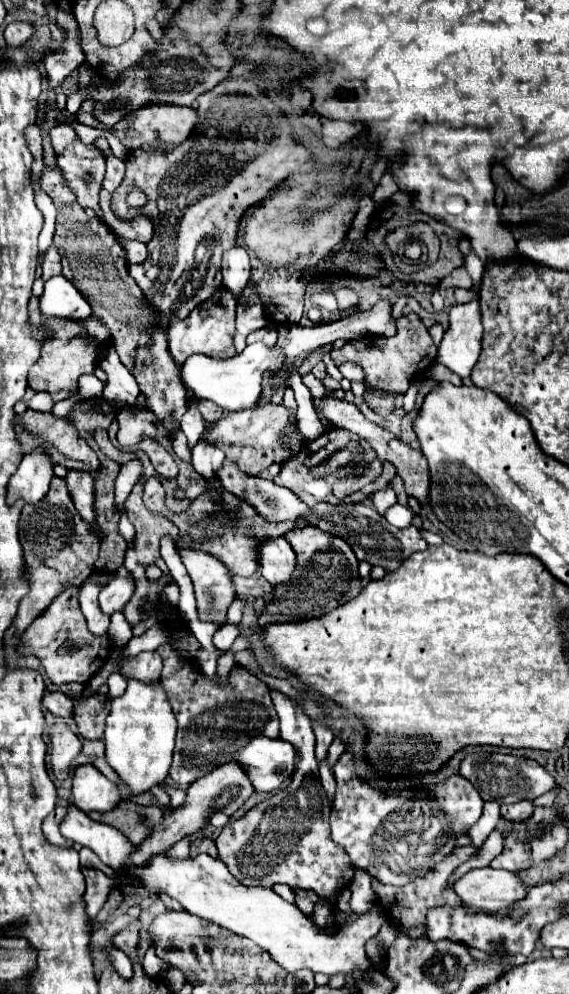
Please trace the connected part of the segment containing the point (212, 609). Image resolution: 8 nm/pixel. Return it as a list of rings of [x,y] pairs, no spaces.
[[[182,549],[180,557],[184,567],[188,569],[192,583],[204,587],[212,599],[212,603],[206,607],[206,617],[202,617],[202,621],[222,625],[226,621],[226,609],[234,599],[234,585],[228,575],[228,569],[224,567],[222,561],[208,553]]]

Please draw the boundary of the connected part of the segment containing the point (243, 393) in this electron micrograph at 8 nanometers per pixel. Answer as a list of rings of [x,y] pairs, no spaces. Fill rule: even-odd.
[[[252,343],[242,355],[232,359],[214,359],[204,355],[192,355],[182,365],[182,383],[198,399],[214,401],[224,411],[244,411],[260,405],[262,397],[262,373],[276,373],[284,365],[284,353],[276,347],[266,347],[264,343]]]

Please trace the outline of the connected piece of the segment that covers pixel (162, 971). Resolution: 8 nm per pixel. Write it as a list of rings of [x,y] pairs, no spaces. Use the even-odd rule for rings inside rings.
[[[150,945],[150,949],[146,951],[142,965],[144,965],[144,971],[146,971],[150,977],[166,977],[166,973],[170,971],[170,967],[156,957],[154,945]]]

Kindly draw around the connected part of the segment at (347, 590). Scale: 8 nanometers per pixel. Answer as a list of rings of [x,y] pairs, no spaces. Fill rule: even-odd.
[[[302,527],[292,529],[284,535],[296,553],[296,569],[292,573],[292,581],[286,585],[276,585],[274,593],[258,617],[258,625],[266,627],[268,623],[282,623],[282,621],[304,621],[312,617],[320,617],[338,605],[354,599],[362,585],[358,575],[358,559],[350,545],[324,533],[316,527]],[[284,587],[284,589],[282,589]]]

